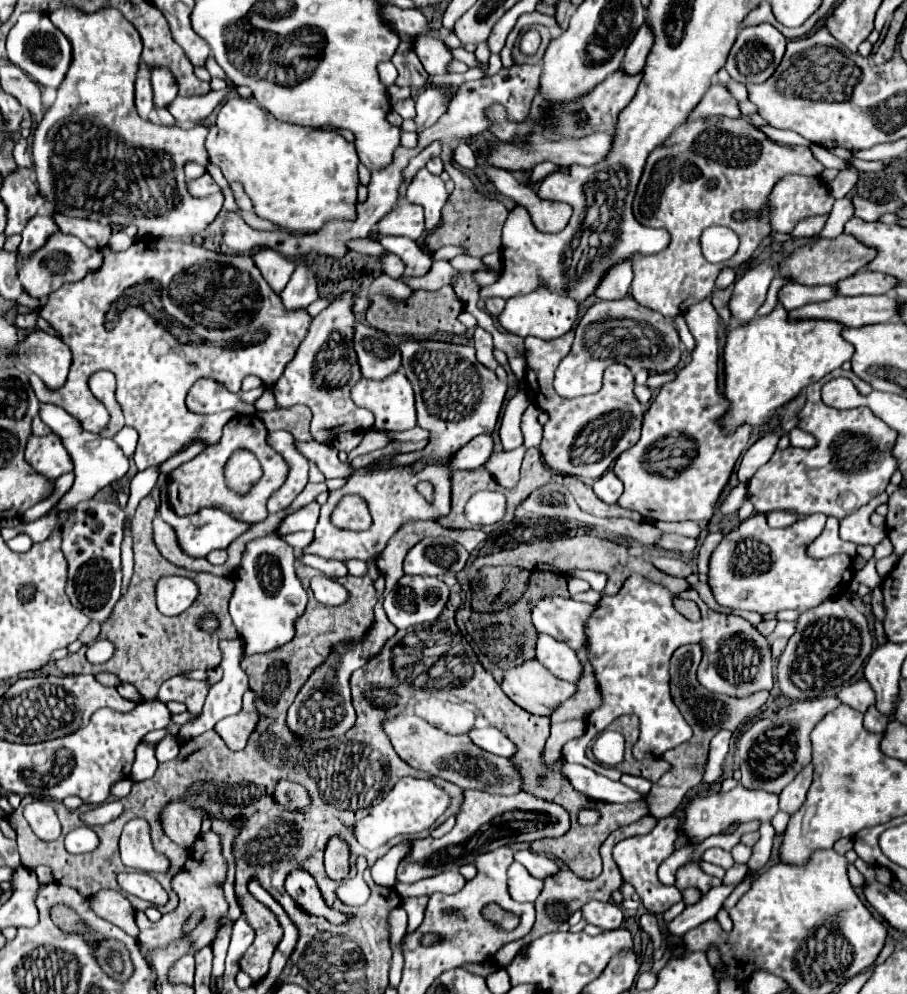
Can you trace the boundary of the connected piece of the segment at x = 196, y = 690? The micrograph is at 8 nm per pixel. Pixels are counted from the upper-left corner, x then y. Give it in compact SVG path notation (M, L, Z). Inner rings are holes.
M222 668L208 670L206 680L186 680L182 676L174 676L160 686L158 700L164 704L168 704L172 700L182 702L188 706L188 712L198 714L201 703L204 703L209 690L220 681L220 678L222 678Z

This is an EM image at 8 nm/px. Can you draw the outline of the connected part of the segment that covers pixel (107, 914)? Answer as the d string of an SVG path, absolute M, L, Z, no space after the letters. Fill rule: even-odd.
M100 890L90 898L92 908L96 914L100 914L104 920L120 926L126 930L132 938L138 938L138 926L136 926L136 910L128 902L128 898L118 890Z

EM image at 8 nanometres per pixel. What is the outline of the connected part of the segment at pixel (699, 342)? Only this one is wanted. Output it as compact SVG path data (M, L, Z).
M710 298L704 302L694 304L686 314L686 324L696 340L696 348L692 352L692 362L684 366L672 382L666 382L654 402L650 404L648 412L644 414L642 436L640 440L626 452L622 452L614 464L614 474L624 482L624 494L618 498L618 504L628 510L636 510L648 522L668 520L668 522L682 522L682 520L708 520L712 516L714 504L720 498L722 488L726 486L732 468L746 448L750 426L740 426L736 434L724 436L716 418L724 416L728 410L728 402L722 394L718 394L718 314L710 304Z

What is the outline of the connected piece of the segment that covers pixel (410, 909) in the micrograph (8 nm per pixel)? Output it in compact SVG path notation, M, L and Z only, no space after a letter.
M429 897L406 898L402 901L402 907L408 914L408 927L406 934L412 933L422 923L424 911Z

